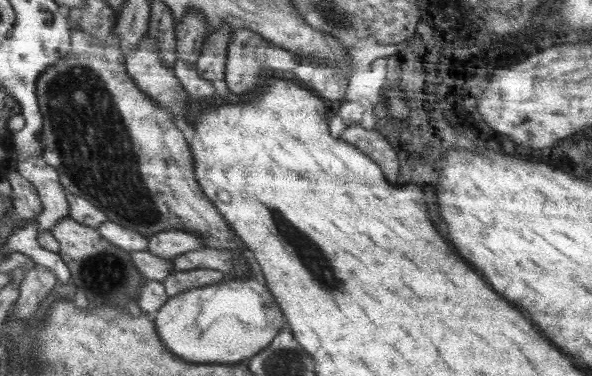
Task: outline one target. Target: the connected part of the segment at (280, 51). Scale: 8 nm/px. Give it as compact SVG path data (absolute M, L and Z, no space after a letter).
M239 28L230 34L228 52L226 55L226 67L224 80L226 81L229 93L245 93L251 91L264 83L267 76L274 75L275 71L293 70L295 67L304 63L305 56L295 54L285 50L273 42L265 41L264 37L247 28Z

